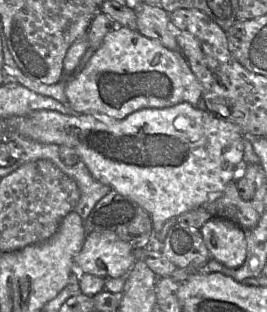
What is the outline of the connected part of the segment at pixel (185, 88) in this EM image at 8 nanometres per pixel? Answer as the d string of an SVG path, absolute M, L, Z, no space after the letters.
M127 27L107 33L88 62L64 79L72 110L101 112L113 119L123 119L141 109L166 108L183 102L196 107L202 98L201 86L181 52L169 50L159 41Z

